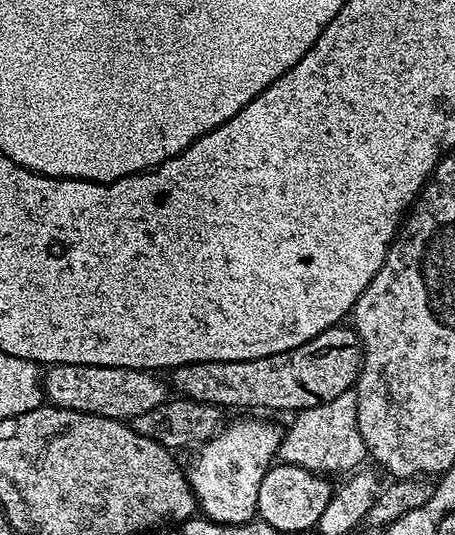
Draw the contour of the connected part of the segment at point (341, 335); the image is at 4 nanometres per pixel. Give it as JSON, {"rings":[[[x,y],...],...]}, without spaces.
{"rings":[[[338,326],[336,328],[323,330],[323,334],[315,334],[315,338],[303,342],[303,346],[295,346],[291,350],[280,352],[279,354],[267,354],[263,358],[240,360],[239,362],[199,362],[198,364],[184,364],[183,366],[172,369],[171,376],[173,376],[173,384],[171,380],[171,388],[174,393],[180,394],[182,397],[197,400],[200,404],[214,404],[216,408],[222,410],[228,410],[228,408],[249,408],[245,410],[257,410],[253,408],[270,408],[273,412],[289,412],[288,414],[296,414],[301,412],[304,408],[323,406],[323,402],[331,402],[331,398],[339,398],[339,394],[350,391],[350,389],[356,385],[357,375],[359,375],[359,373],[361,373],[361,340],[357,337],[352,327]]]}

